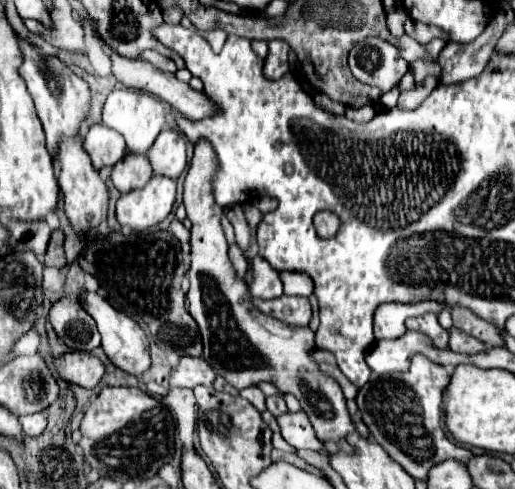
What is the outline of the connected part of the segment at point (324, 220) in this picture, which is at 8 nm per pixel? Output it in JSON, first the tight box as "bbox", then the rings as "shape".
{"bbox":[314,211,338,237],"shape":[[[322,211],[322,213],[316,213],[314,215],[314,229],[320,237],[332,237],[336,231],[338,231],[338,217],[328,211]]]}

